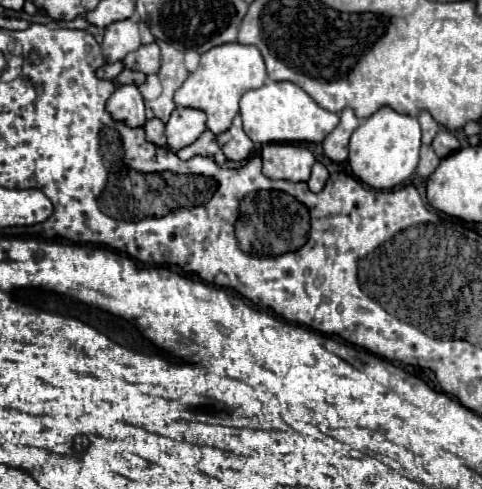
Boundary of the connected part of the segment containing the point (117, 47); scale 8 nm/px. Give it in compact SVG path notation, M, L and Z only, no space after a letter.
M123 19L105 27L105 39L101 43L101 49L107 63L121 61L127 53L137 51L139 47L139 23L135 19Z

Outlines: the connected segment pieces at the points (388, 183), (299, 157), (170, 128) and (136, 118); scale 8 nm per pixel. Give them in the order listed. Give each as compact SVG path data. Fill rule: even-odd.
M383 107L369 119L365 119L349 143L349 165L355 177L367 183L373 189L393 189L395 185L409 179L419 163L421 147L421 129L415 117L395 113L389 107Z
M269 143L263 147L263 171L269 179L307 181L316 162L313 153L301 145Z
M177 107L165 127L167 145L171 151L179 151L191 145L205 131L205 113L199 109Z
M121 85L107 101L107 111L115 121L127 127L143 127L145 123L145 103L137 85Z

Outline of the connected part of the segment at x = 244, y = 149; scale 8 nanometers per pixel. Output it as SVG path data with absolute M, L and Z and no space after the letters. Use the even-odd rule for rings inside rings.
M239 115L233 119L233 125L227 131L217 135L217 143L223 149L225 157L233 159L233 161L243 161L253 151L253 141L245 135Z

